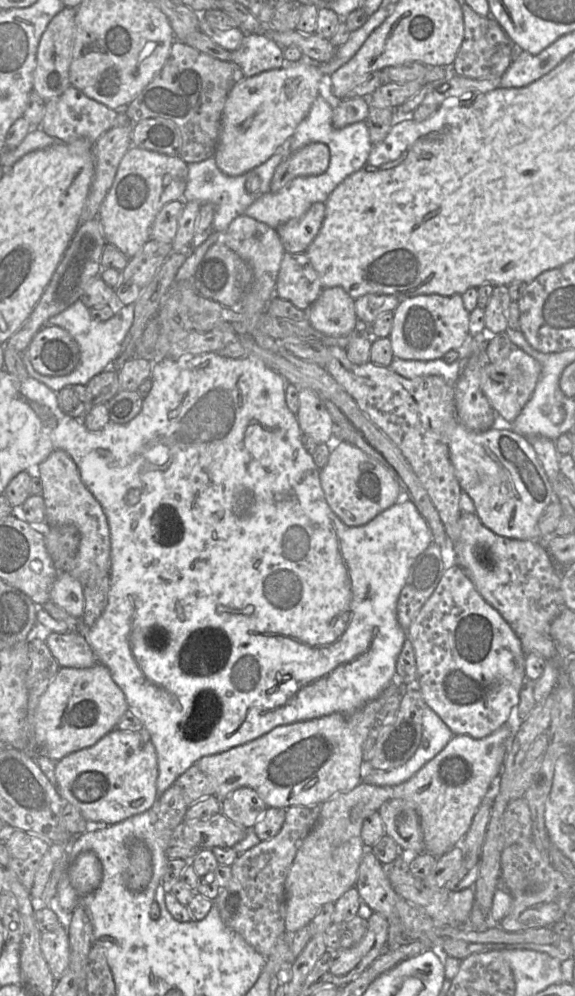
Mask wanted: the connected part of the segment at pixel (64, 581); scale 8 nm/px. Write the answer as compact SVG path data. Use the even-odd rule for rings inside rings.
M58 572L50 591L50 600L75 618L81 618L84 613L83 586L66 572Z

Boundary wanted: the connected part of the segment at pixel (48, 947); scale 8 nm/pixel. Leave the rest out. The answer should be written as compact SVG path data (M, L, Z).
M61 924L54 931L41 933L40 947L53 977L59 980L70 963L69 937L65 927Z

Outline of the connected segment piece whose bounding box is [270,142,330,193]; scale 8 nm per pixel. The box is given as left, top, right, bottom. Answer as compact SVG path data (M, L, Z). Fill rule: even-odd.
M314 142L284 157L276 167L270 184L270 192L277 193L289 181L299 176L324 173L329 165L330 151L326 144Z

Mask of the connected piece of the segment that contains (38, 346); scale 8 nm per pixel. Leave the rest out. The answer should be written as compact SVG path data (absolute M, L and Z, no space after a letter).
M47 324L32 338L28 346L33 368L46 376L70 374L80 361L77 342L63 328Z

